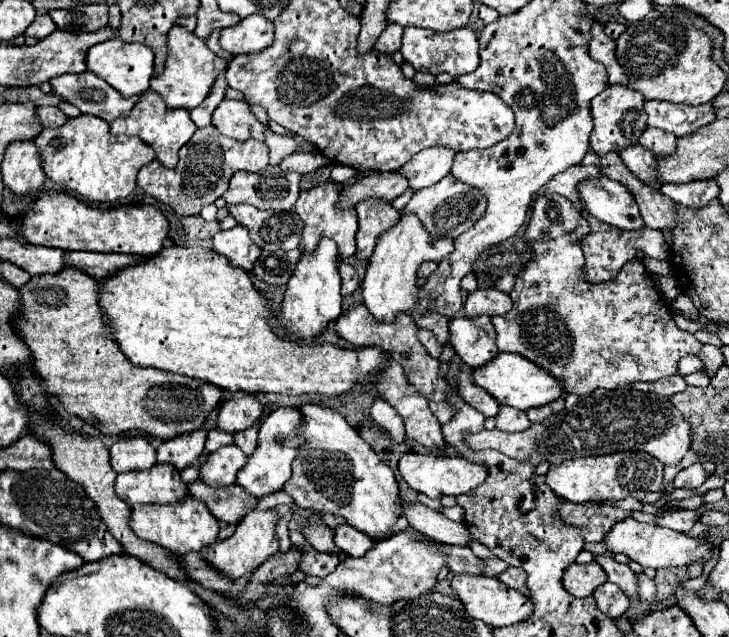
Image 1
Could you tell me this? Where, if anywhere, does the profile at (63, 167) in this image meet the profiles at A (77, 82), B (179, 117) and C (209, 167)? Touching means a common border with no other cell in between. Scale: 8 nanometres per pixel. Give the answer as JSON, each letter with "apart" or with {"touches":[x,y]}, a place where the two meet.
{"A":{"touches":[96,116]},"B":{"touches":[135,136]},"C":{"touches":[139,169]}}

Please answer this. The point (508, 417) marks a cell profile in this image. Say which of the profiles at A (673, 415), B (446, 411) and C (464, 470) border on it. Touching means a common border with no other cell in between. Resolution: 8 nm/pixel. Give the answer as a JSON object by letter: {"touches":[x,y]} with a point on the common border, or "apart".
{"A":{"touches":[513,431]},"B":"apart","C":"apart"}

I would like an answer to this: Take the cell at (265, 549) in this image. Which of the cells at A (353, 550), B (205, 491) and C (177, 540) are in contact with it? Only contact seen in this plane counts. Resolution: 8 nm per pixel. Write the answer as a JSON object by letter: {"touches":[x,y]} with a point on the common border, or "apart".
{"A":"apart","B":{"touches":[246,516]},"C":{"touches":[207,545]}}

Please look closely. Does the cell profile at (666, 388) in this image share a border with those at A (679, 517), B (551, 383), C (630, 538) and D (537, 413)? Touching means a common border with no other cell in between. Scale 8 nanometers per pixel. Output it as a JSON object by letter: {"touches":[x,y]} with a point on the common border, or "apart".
{"A":"apart","B":"apart","C":"apart","D":"apart"}

